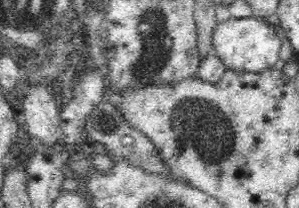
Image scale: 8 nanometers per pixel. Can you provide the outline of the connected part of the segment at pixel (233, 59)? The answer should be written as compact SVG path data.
M256 16L232 17L216 25L212 37L212 47L227 69L243 72L260 72L273 67L279 59L281 39L277 36L275 27L264 18L257 18Z

